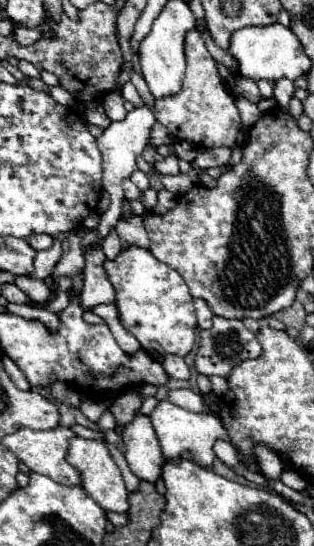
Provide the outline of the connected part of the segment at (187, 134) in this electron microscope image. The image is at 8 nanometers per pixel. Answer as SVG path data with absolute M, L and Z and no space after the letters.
M196 30L186 34L186 76L182 90L176 96L164 96L154 104L154 116L162 122L176 140L188 140L196 148L216 148L226 146L232 148L236 144L236 136L240 132L240 116L234 106L234 96L222 84L214 58L204 46L202 36Z

